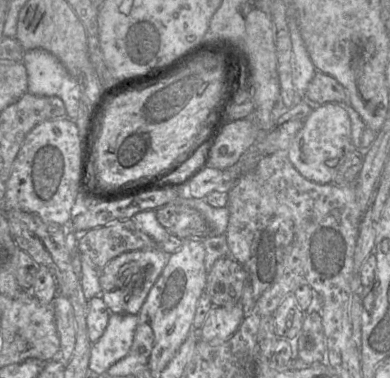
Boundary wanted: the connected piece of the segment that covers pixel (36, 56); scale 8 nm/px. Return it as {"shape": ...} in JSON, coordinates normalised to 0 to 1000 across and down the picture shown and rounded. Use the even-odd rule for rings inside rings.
{"shape":[[[110,130],[62,135],[56,164],[69,185],[72,243],[151,257],[164,270],[169,307],[192,317],[210,251],[200,209],[185,204],[138,146]]]}

